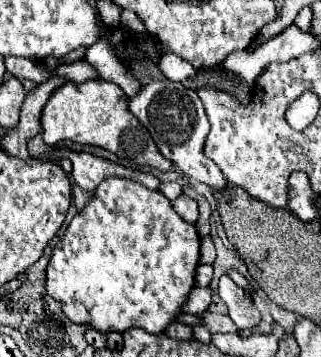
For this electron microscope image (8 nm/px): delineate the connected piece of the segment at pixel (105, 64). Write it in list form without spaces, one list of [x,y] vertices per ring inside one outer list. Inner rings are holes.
[[[100,37],[92,47],[88,47],[86,61],[98,71],[98,75],[102,79],[120,85],[128,97],[134,97],[142,89],[142,83],[116,57],[116,53],[112,51],[112,45],[110,45],[110,41],[106,37]]]

